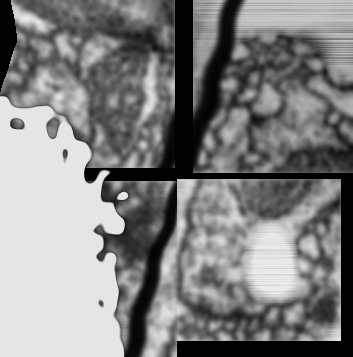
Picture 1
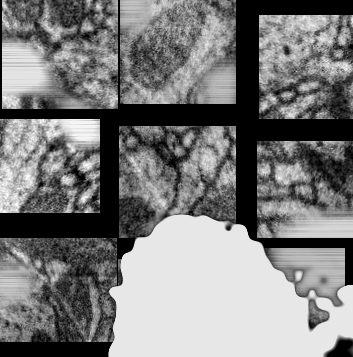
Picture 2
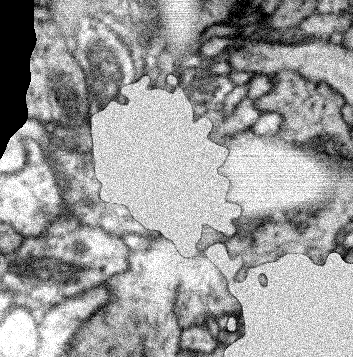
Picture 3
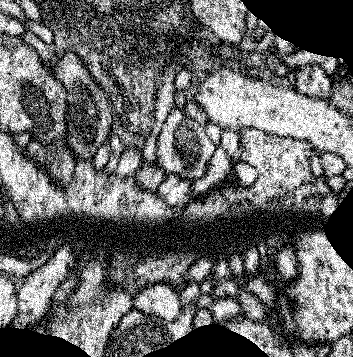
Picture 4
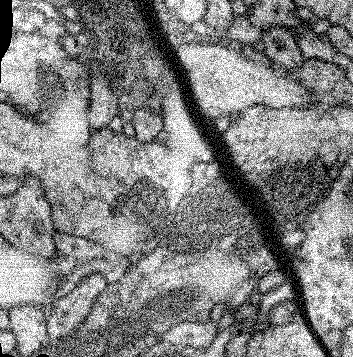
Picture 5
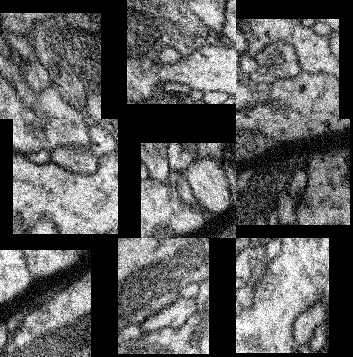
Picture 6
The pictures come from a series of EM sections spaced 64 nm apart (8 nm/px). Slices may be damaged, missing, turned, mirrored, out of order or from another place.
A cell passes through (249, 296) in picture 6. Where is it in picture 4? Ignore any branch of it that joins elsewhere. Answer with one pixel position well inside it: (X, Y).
(252, 307)

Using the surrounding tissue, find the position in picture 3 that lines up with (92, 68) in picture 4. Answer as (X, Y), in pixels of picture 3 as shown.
(115, 42)

